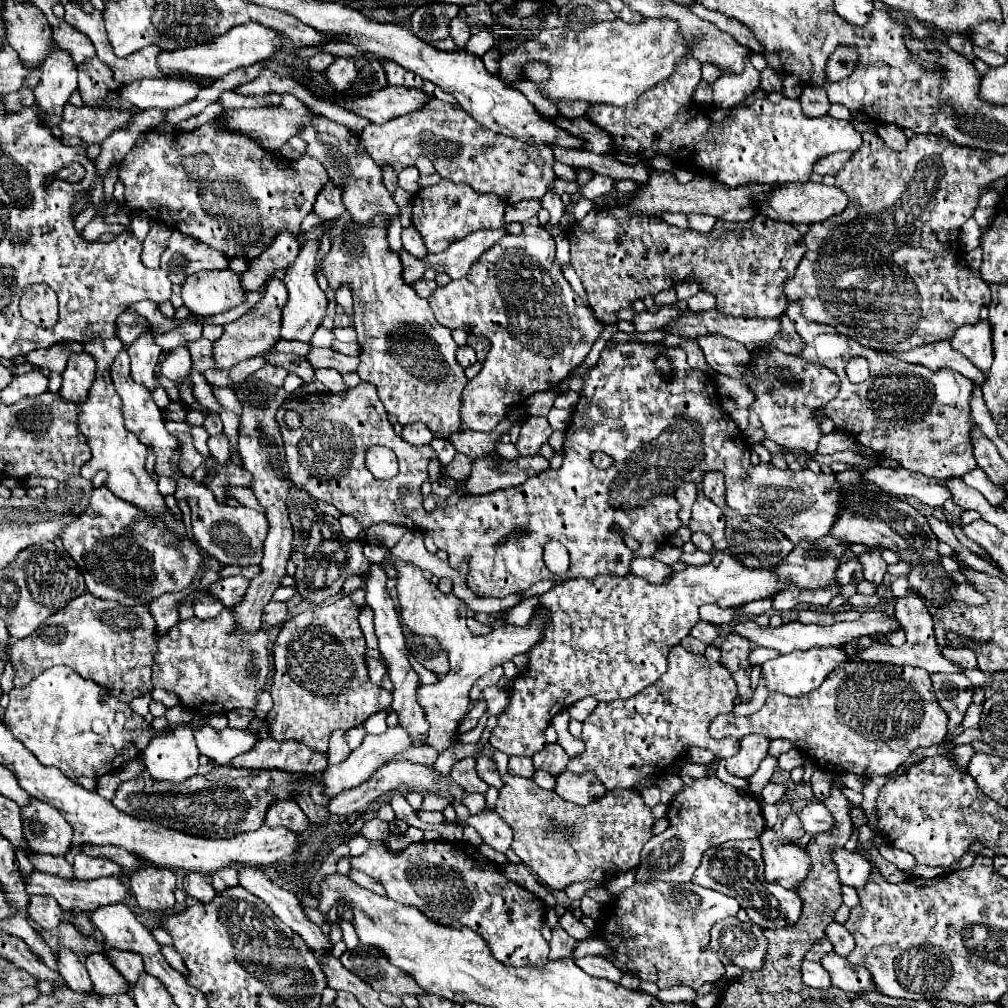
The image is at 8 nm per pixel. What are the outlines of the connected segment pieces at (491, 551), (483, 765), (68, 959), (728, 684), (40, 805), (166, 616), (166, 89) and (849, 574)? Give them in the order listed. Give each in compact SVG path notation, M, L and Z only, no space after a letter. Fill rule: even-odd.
M643 342L617 344L615 348L605 348L605 350L601 352L601 358L599 358L597 366L591 368L591 370L587 370L587 372L583 374L583 380L585 380L585 384L583 384L583 390L581 390L581 398L579 398L579 402L577 402L577 406L575 406L575 414L573 414L573 418L571 418L571 426L567 428L567 436L565 436L567 454L565 454L565 458L563 458L563 466L561 466L559 470L551 470L551 468L549 468L549 470L545 470L545 472L541 472L541 474L537 474L537 476L525 480L521 486L513 486L513 488L505 488L505 490L495 490L495 492L489 492L489 494L477 494L477 496L469 494L469 496L465 496L463 500L459 500L455 506L449 506L449 508L435 508L433 512L427 512L427 510L423 508L421 484L425 482L425 476L429 476L427 464L429 464L429 460L435 460L435 458L437 458L437 452L431 448L431 444L425 444L425 446L411 446L409 442L405 442L403 438L399 438L399 436L393 432L393 426L391 426L389 420L387 420L385 408L381 406L381 400L377 398L377 390L375 390L371 384L365 384L365 382L359 384L359 386L355 386L355 388L349 388L349 390L347 390L345 394L341 394L341 396L335 396L335 394L311 394L311 396L307 396L305 400L303 400L303 398L293 398L293 400L285 400L285 402L281 404L281 408L277 410L277 416L279 416L279 418L277 418L277 424L279 424L279 430L281 430L281 434L283 434L283 448L285 448L285 454L287 454L289 480L293 482L293 486L299 486L301 490L309 492L315 500L333 504L333 506L335 506L337 510L341 510L343 514L349 514L349 516L357 518L363 528L369 528L369 526L379 524L379 522L389 522L389 524L393 524L393 526L403 526L403 528L407 528L407 530L415 530L415 532L419 532L419 534L423 534L423 536L431 536L433 542L435 542L441 550L445 550L445 552L449 554L449 566L451 566L451 568L459 568L463 560L469 562L467 586L469 586L477 596L493 596L493 598L505 598L507 594L525 592L529 586L533 586L533 584L539 582L539 580L559 580L559 576L555 576L553 572L549 572L547 566L543 564L543 544L549 542L549 540L559 540L561 544L567 546L569 556L571 556L571 566L569 566L569 572L567 572L569 578L579 578L579 576L583 576L583 578L593 578L593 576L597 576L597 574L617 574L617 576L629 574L629 562L631 562L633 558L637 558L637 556L653 556L655 548L657 548L663 540L667 540L675 530L681 528L681 520L679 520L679 516L677 516L677 512L679 512L679 502L675 500L675 488L681 486L681 484L685 484L685 482L693 482L693 484L697 484L697 488L699 488L699 482L701 482L705 470L721 470L721 472L725 474L725 484L727 484L725 506L727 506L727 508L731 508L731 510L735 510L735 512L739 512L739 514L757 514L757 516L769 520L769 522L771 522L777 530L781 530L795 546L801 544L801 542L813 544L813 542L821 540L823 536L827 536L827 532L829 532L829 528L833 526L835 516L837 516L837 512L839 512L839 486L837 486L837 482L835 482L835 476L833 476L833 474L823 474L823 472L813 474L811 470L799 470L799 472L793 472L793 470L789 470L789 468L787 468L787 470L779 470L779 468L775 468L773 464L763 464L763 462L759 462L757 466L753 466L751 460L749 460L751 448L749 448L749 444L745 444L743 432L739 434L737 428L731 428L731 418L729 418L729 414L725 414L723 408L721 408L719 392L717 392L717 388L715 388L715 382L709 378L709 374L691 368L691 366L687 364L685 352L683 352L681 348L663 348L661 344L643 344ZM659 354L665 354L665 356L669 358L669 362L671 362L671 378L665 378L663 372L655 368L655 358L657 358ZM287 408L293 408L293 410L301 412L301 426L299 426L297 430L289 430L289 428L283 424L283 414L285 414ZM377 444L379 444L379 446L387 446L387 448L391 448L391 450L397 454L397 460L399 460L399 474L397 474L395 478L391 478L391 480L377 480L377 478L365 468L365 452L367 452L371 446L377 446ZM595 450L605 450L609 456L613 456L615 464L613 464L611 468L607 468L607 470L595 468L595 466L591 464L591 454L593 454ZM399 486L409 486L409 488L413 490L413 494L409 494L409 496L405 496L405 498L399 498L399 494L397 494ZM613 522L621 524L623 532L625 532L627 536L633 536L633 538L639 542L639 550L637 550L637 552L629 550L621 536L615 536L615 534L609 532L609 526L611 526ZM517 528L525 528L525 530L529 530L529 532L517 534L517 532L513 532L513 530L517 530Z
M479 754L479 756L475 758L475 766L477 766L477 774L479 774L479 778L481 778L483 782L487 782L487 784L491 784L491 786L497 786L497 788L503 786L501 778L499 778L493 762L491 762L491 758Z
M61 950L57 954L59 960L59 974L65 978L69 988L79 994L93 994L93 982L81 962L71 950Z
M679 644L673 648L673 654L669 654L667 672L653 686L647 686L641 694L635 694L629 700L613 700L613 702L597 704L591 716L583 722L581 738L585 740L585 752L579 754L577 758L571 758L567 770L575 774L593 772L607 790L615 790L615 788L637 788L641 780L653 778L659 772L665 772L667 766L673 764L675 760L681 760L681 756L685 756L693 746L707 748L717 758L729 758L737 754L739 740L737 738L715 740L709 736L707 730L715 716L729 714L733 710L735 698L737 698L737 688L725 666L721 666L719 662L709 662L701 654L687 652Z
M31 798L29 806L21 808L21 820L23 836L33 852L55 856L65 856L69 852L73 830L57 808Z
M199 572L199 574L195 576L195 580L193 580L191 586L185 588L183 592L167 593L165 594L165 598L157 598L157 602L153 602L153 606L151 606L149 610L151 610L151 614L153 614L155 622L157 622L157 632L159 632L161 636L169 634L169 630L179 622L179 612L173 610L173 602L179 602L187 595L196 591L202 577L203 574Z
M161 78L161 80L137 80L131 84L125 84L117 94L121 100L131 102L139 110L149 108L179 108L187 102L191 102L197 96L199 88L185 80L173 80L173 78Z
M843 560L839 566L837 566L837 572L835 572L835 580L839 584L849 584L849 582L861 582L863 580L863 566L859 560Z

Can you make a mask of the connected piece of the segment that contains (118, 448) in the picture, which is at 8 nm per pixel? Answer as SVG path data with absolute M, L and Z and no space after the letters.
M99 368L99 376L93 382L87 400L79 404L79 410L81 410L79 418L77 418L79 432L85 434L87 444L91 448L91 460L81 468L81 476L91 480L97 472L105 470L109 474L105 486L115 496L119 496L119 498L123 498L127 502L133 502L135 506L143 508L151 518L165 516L167 530L177 534L177 536L183 536L185 534L185 526L181 526L177 520L171 518L171 514L169 514L169 510L167 510L167 506L163 502L163 496L157 490L157 482L145 470L147 448L137 440L135 434L131 434L125 428L123 412L121 412L121 398L119 398L119 394L113 388L113 382L111 382L111 376L109 376L107 368L105 370Z

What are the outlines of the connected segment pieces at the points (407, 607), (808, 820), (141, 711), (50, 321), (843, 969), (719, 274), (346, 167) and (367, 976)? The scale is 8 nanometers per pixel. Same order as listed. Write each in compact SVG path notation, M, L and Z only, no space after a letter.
M387 554L387 558L397 568L399 614L401 614L403 624L413 634L435 638L439 642L439 648L447 654L449 664L451 664L451 670L445 676L441 676L435 684L417 688L417 702L423 708L425 718L429 722L429 744L433 744L435 750L443 752L453 746L457 728L469 710L471 686L483 674L487 674L491 668L503 664L505 660L511 660L511 656L515 656L519 652L527 652L529 646L533 646L539 640L539 634L545 626L545 612L537 610L537 618L529 626L503 624L503 626L495 626L491 634L475 636L475 634L471 634L471 630L465 624L467 606L455 594L439 592L437 586L433 586L427 578L423 578L423 572L417 566L395 560L389 554Z
M811 802L809 808L803 808L797 812L803 830L809 834L817 834L817 832L825 832L833 826L833 818L829 816L827 808L823 806L823 802Z
M147 692L137 698L135 698L131 703L130 706L133 708L133 711L140 716L145 716L149 713L149 704L152 698L150 692Z
M45 284L29 286L21 296L21 314L41 328L53 328L59 316L55 292Z
M829 952L827 956L823 956L821 966L831 974L831 984L845 990L851 996L857 996L863 992L875 992L869 972L861 966L849 964L843 956L835 952Z
M627 206L591 210L583 220L569 226L567 240L571 244L571 266L585 286L595 316L605 324L613 324L617 320L615 312L629 308L631 300L669 290L685 278L697 280L701 290L713 294L717 298L715 308L721 314L779 318L785 312L783 282L793 276L793 270L807 250L803 234L793 224L777 222L763 214L757 214L749 222L727 222L717 218L711 232L695 232L691 228L681 230L657 216L637 216L629 212Z
M315 114L309 120L309 124L299 130L299 138L303 138L303 142L307 144L305 154L319 160L325 166L325 170L329 174L329 180L337 188L341 188L343 204L345 204L345 208L347 208L347 212L351 214L353 220L369 222L369 218L377 212L387 214L389 218L399 212L397 204L393 202L393 196L383 186L381 170L377 168L373 158L365 150L361 150L359 134L353 134L347 126L337 124L337 122L329 120L327 116Z
M357 946L353 950L347 950L341 956L341 964L349 972L357 974L361 980L369 982L377 992L385 990L397 996L403 994L417 996L423 992L409 974L397 970L395 966L389 966L387 958L379 950L373 950L371 946Z

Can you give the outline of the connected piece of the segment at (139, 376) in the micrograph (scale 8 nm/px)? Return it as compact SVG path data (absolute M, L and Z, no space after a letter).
M143 332L127 348L127 352L129 352L129 358L131 358L131 376L135 378L135 382L153 390L153 386L157 384L153 370L157 366L157 358L161 354L161 346L155 344L153 332Z

